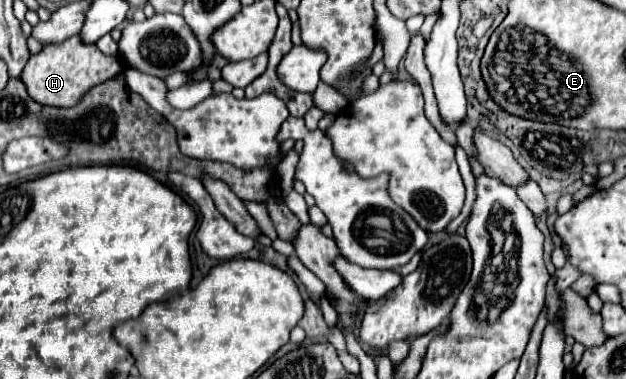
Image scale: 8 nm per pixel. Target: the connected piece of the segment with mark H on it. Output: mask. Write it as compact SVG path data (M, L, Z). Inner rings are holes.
M73 36L63 44L49 44L49 48L43 48L37 56L31 56L27 66L23 68L21 82L35 102L53 108L73 108L93 86L109 80L123 70L123 60L115 56L105 56L95 44L83 44L79 36Z

